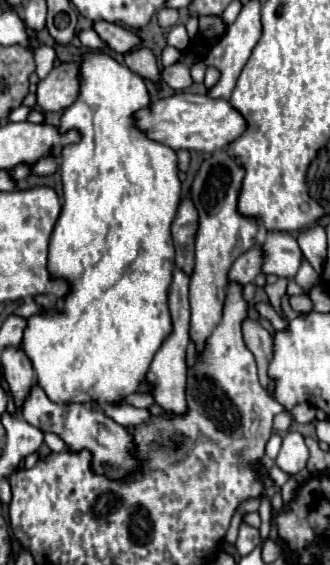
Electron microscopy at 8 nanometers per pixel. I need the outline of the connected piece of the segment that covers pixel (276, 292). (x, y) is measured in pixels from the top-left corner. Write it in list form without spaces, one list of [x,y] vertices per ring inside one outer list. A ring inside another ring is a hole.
[[[278,278],[274,284],[266,284],[264,290],[269,298],[271,305],[277,313],[283,318],[283,313],[280,306],[282,296],[286,293],[288,278]]]

